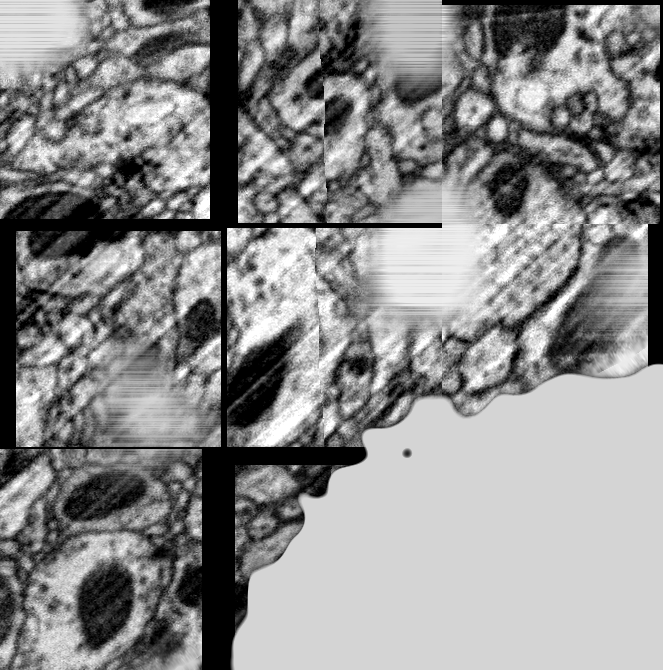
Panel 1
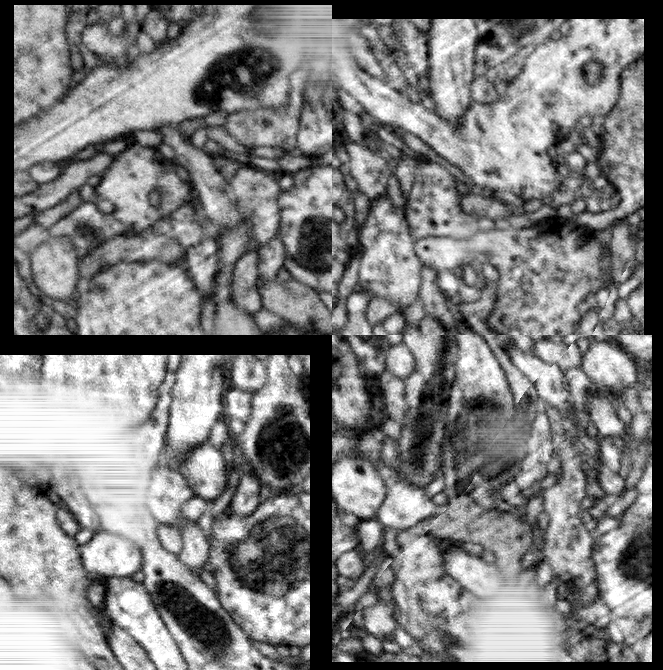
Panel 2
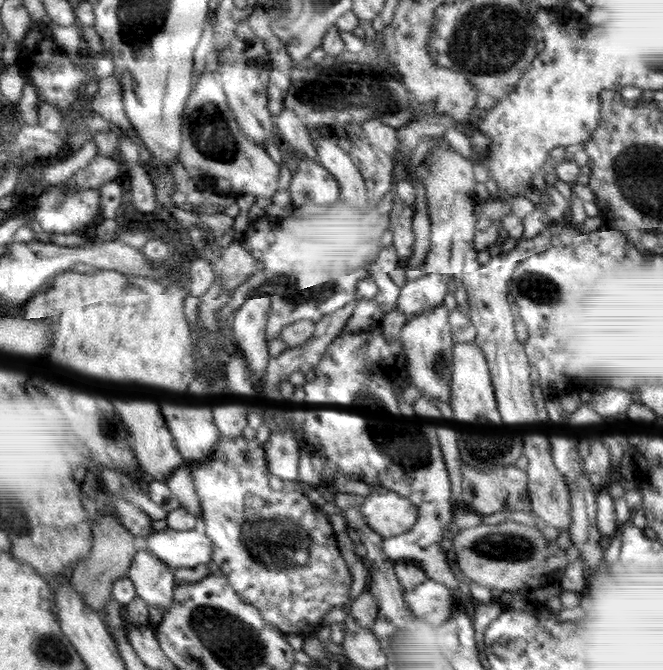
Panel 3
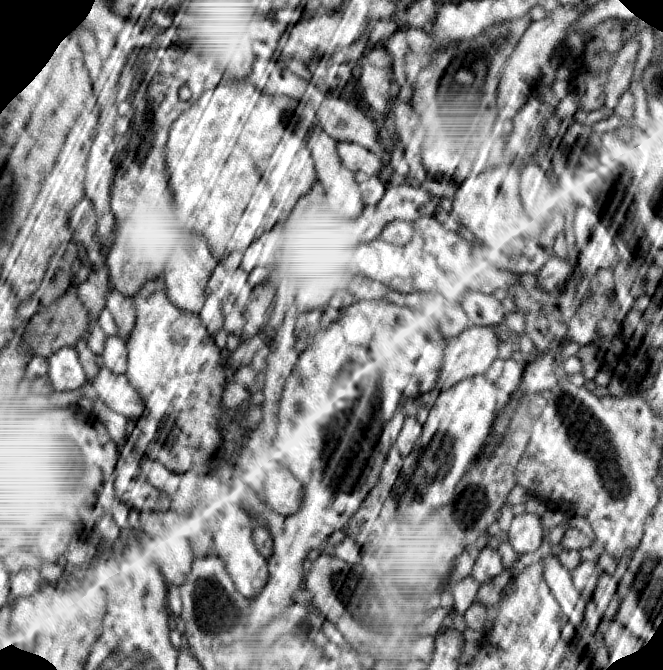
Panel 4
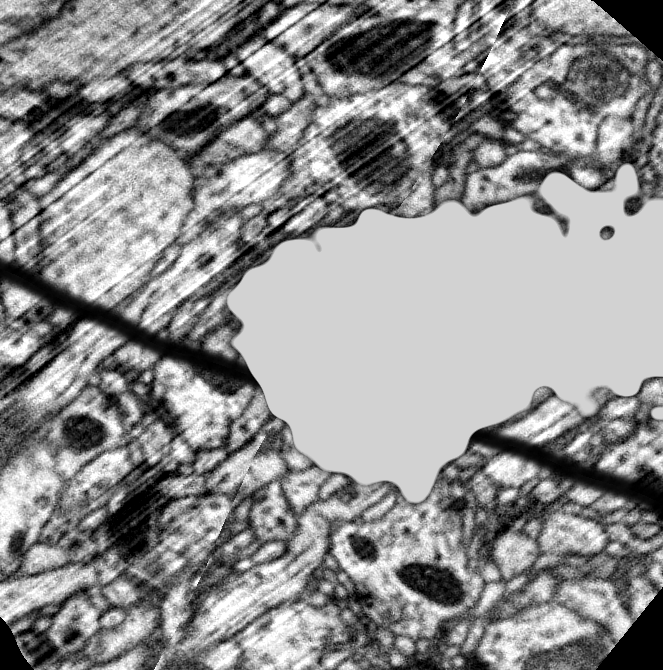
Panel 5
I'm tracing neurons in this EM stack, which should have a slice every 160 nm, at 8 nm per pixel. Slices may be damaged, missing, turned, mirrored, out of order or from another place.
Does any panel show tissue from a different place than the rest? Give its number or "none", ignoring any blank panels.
none

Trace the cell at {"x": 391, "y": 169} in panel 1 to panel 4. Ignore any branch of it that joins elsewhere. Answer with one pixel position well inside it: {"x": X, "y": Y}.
{"x": 405, "y": 203}

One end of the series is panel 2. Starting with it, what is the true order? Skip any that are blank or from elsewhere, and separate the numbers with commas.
2, 5, 3, 4, 1

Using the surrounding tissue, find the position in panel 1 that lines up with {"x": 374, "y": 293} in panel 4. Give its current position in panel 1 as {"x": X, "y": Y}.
{"x": 340, "y": 285}

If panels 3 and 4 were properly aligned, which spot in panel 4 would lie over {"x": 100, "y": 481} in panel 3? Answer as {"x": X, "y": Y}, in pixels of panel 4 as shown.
{"x": 77, "y": 281}

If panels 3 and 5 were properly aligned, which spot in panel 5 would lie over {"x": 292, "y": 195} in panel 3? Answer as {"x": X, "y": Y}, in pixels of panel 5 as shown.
{"x": 174, "y": 445}

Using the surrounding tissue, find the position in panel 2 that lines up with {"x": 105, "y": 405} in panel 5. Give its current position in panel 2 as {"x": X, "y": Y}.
{"x": 271, "y": 142}

